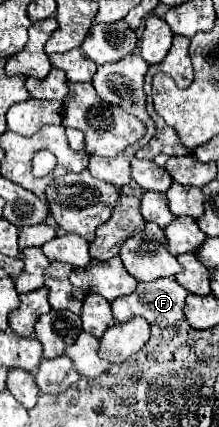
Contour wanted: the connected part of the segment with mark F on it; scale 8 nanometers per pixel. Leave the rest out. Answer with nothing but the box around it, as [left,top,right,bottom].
[112,277,188,327]

